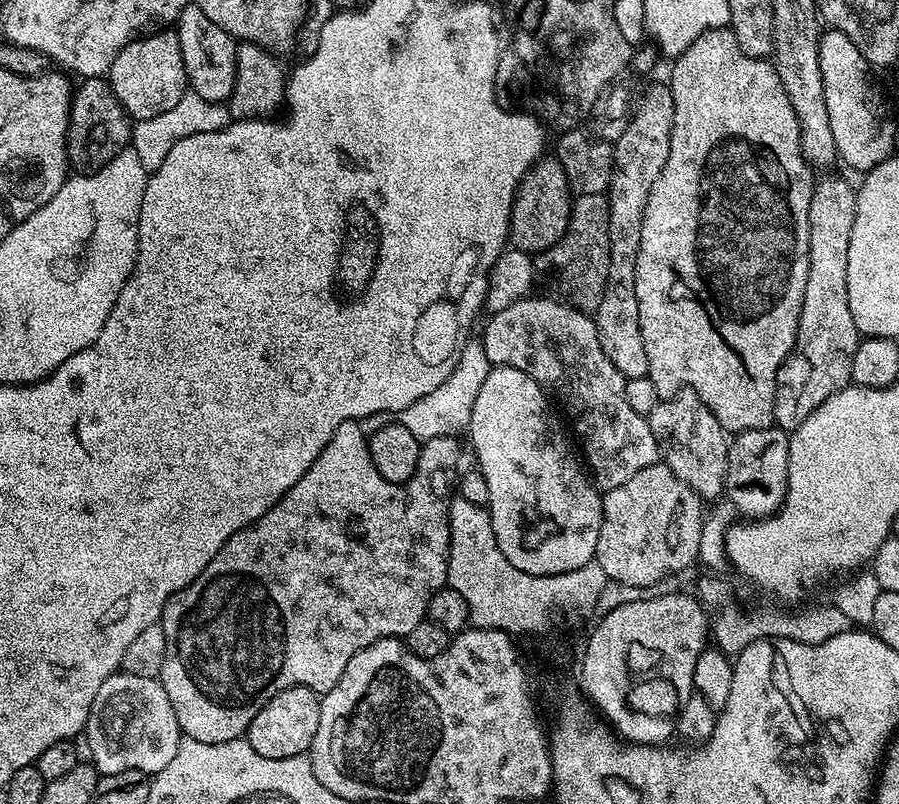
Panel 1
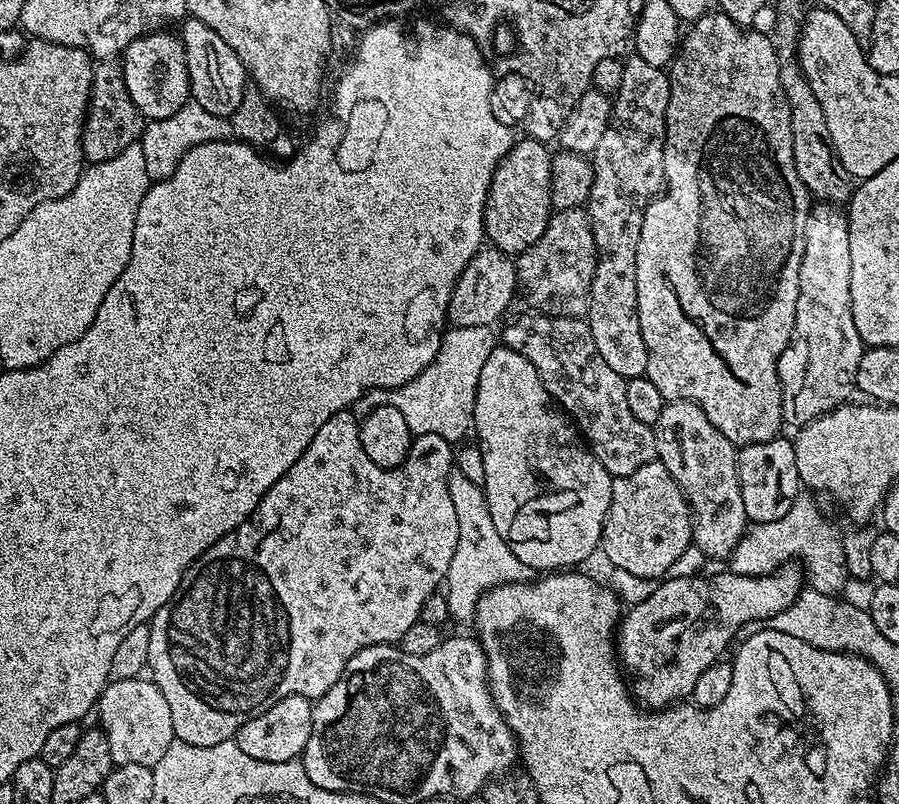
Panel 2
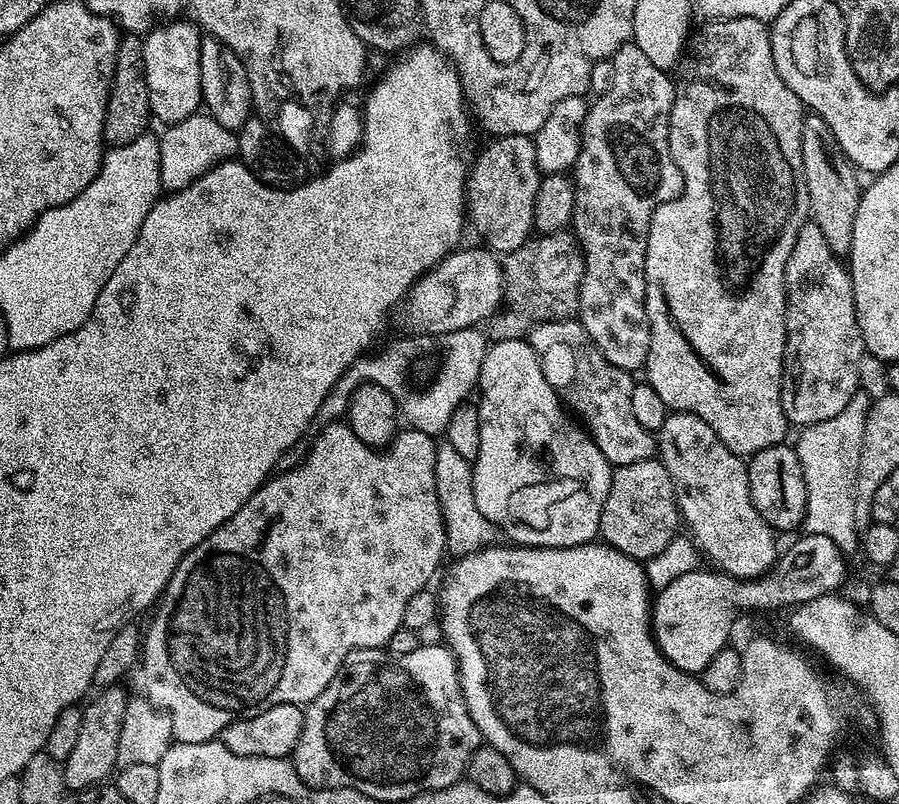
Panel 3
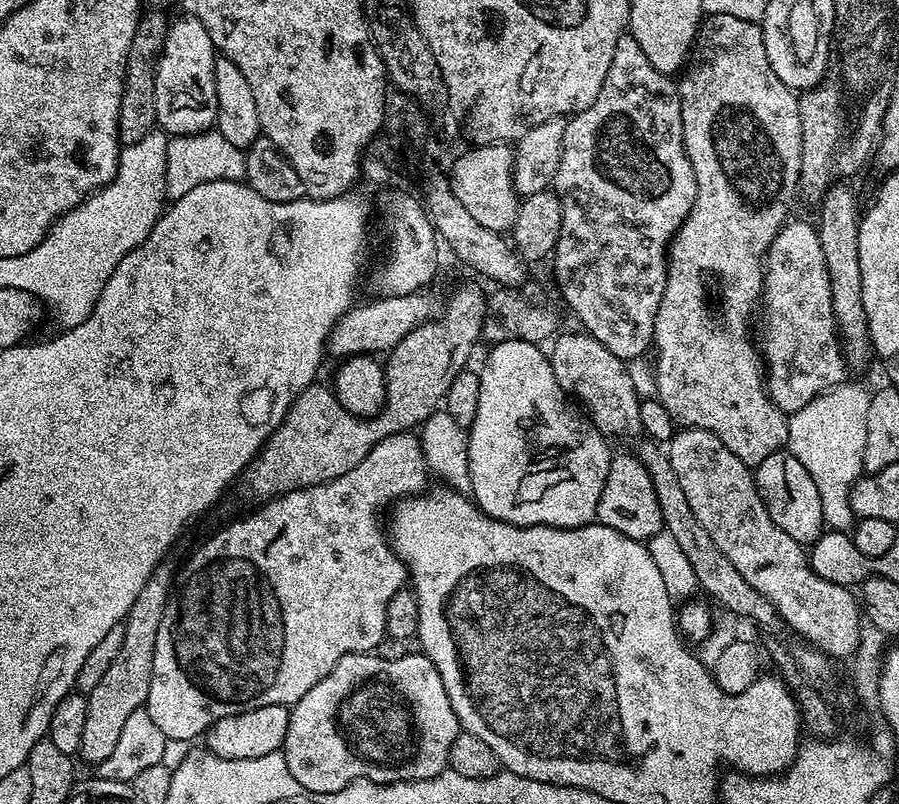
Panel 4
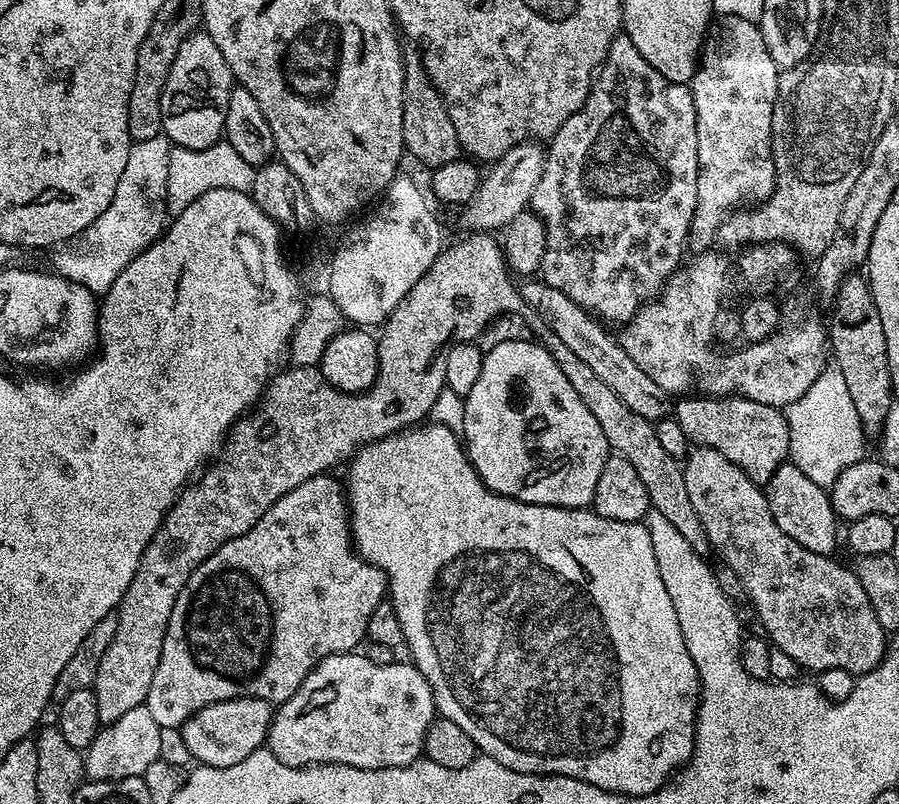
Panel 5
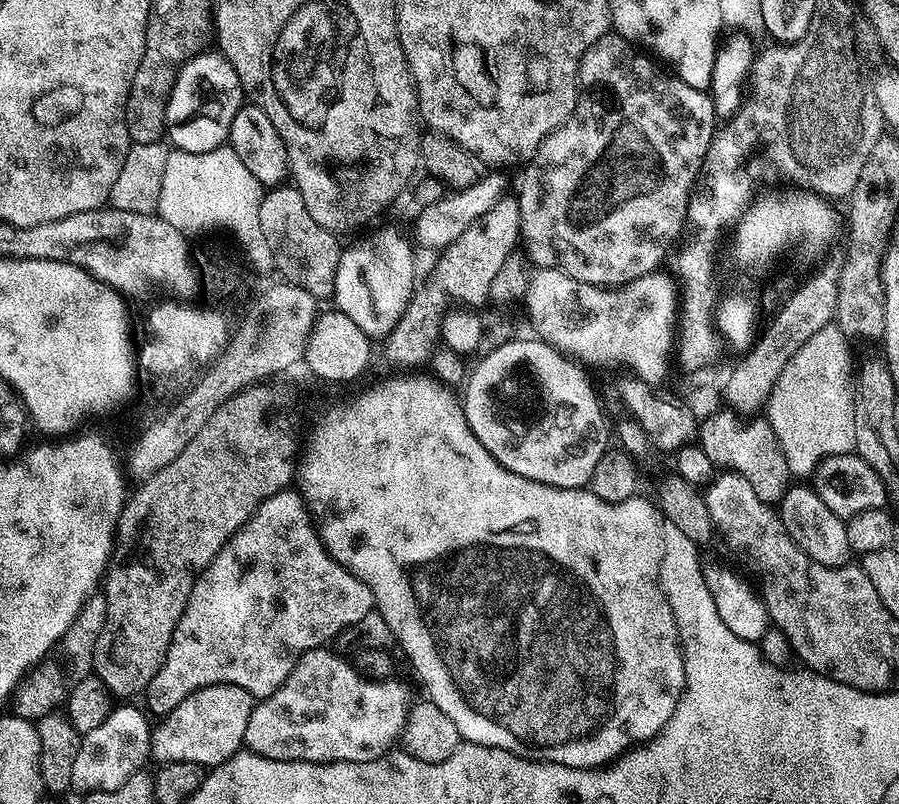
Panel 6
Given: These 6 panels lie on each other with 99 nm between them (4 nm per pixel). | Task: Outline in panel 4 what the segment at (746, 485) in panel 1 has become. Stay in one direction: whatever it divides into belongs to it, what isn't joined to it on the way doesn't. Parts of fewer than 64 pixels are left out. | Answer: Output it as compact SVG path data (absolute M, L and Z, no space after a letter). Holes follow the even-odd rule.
M781 450L770 454L766 462L755 465L756 489L766 506L766 514L778 526L778 530L786 530L794 542L805 546L811 546L819 540L826 531L824 515L822 514L822 497L818 494L818 486L814 478L810 478L806 466L794 458L794 454L787 450Z

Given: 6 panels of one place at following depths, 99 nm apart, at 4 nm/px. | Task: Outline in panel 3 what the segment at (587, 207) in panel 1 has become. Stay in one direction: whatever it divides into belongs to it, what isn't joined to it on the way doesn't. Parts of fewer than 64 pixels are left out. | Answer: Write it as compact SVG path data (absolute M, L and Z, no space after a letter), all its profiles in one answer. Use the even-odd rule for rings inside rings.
M571 231L546 232L533 235L518 250L507 253L503 257L504 298L499 308L486 321L486 335L492 344L507 340L523 340L534 326L554 322L555 320L571 320L577 315L580 302L580 276L568 272L571 268L579 269L582 264L580 244Z

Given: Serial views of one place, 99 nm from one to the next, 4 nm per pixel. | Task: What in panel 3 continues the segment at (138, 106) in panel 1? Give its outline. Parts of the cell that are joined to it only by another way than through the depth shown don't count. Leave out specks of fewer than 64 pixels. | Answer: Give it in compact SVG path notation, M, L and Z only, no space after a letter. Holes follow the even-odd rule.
M177 18L169 23L161 24L159 28L153 28L143 37L144 49L141 52L139 49L138 56L144 69L146 94L150 98L150 110L157 121L161 120L161 125L177 124L201 111L202 68L198 66L201 39L201 29L195 23L189 22L187 24L184 18Z

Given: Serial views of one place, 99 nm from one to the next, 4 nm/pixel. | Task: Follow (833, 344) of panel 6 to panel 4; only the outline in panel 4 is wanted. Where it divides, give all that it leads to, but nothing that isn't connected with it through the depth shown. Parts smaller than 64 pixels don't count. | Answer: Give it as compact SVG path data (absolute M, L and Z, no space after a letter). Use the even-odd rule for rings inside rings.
M845 382L837 384L835 388L823 392L821 396L815 396L806 406L802 406L802 410L791 413L788 416L788 443L786 445L787 451L794 454L794 458L798 458L798 462L802 462L802 466L806 466L807 472L810 474L810 478L814 478L814 482L818 486L818 494L822 497L822 514L824 515L825 525L832 530L845 530L851 529L854 524L854 517L852 514L852 506L850 504L850 494L852 493L852 487L856 485L856 481L861 476L865 475L864 470L864 455L866 454L866 410L870 410L870 402L868 401L870 392L869 389L864 389L860 384L851 384L851 382Z

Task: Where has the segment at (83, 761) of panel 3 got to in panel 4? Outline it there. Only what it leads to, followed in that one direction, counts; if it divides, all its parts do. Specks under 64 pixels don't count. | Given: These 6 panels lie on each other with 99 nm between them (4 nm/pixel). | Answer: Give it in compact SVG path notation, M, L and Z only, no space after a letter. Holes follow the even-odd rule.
M161 562L152 572L152 576L142 586L142 594L134 598L134 606L130 606L122 623L122 650L118 650L118 658L106 670L105 676L99 680L98 686L86 695L86 727L82 733L82 746L78 753L92 766L98 766L114 751L114 745L122 734L122 726L130 719L130 714L141 711L148 703L150 694L150 678L154 670L154 642L158 642L158 626L162 626L164 611L174 588L174 572Z

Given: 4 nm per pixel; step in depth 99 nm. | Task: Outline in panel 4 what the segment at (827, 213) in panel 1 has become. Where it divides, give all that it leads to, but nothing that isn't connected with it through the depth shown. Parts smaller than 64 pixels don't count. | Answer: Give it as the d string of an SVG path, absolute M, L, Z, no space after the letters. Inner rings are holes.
M793 219L791 222L785 224L784 229L777 234L774 238L774 242L768 247L763 295L766 304L767 300L769 304L768 317L764 320L764 336L768 341L762 344L762 355L766 365L766 387L768 389L768 397L770 397L785 414L802 410L802 406L806 406L815 396L821 396L823 392L835 388L837 384L845 383L846 380L846 376L844 376L844 368L846 369L844 349L838 335L838 325L834 318L834 306L832 305L832 295L830 294L830 274L826 270L826 258L822 255L822 242L818 242L818 234L811 223L807 224L804 220L795 220L796 219Z

